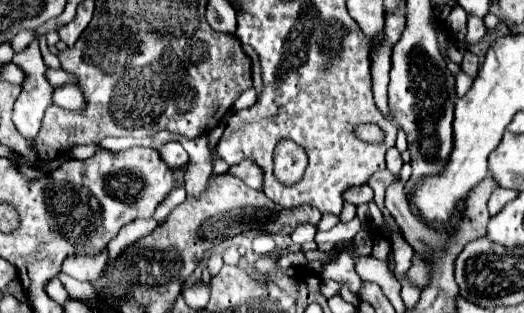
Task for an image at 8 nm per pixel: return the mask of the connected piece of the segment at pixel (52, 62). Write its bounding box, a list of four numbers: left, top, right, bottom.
[39,34,61,70]

